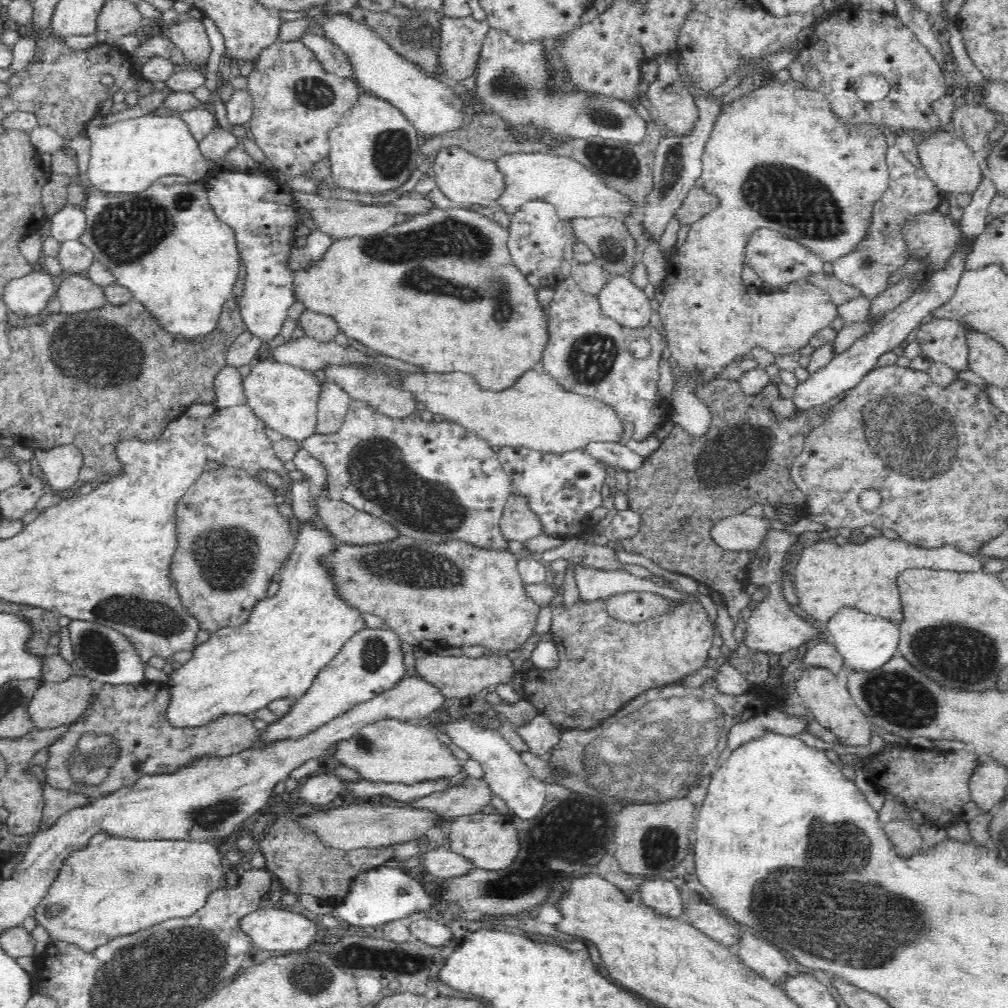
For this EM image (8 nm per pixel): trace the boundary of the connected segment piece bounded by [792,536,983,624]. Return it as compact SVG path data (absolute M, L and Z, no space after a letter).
M876 536L869 538L862 544L853 544L850 540L849 544L838 546L835 542L827 541L819 543L813 542L811 546L806 546L800 552L798 562L795 562L794 573L792 574L793 592L798 598L799 607L812 616L818 623L825 624L838 612L842 607L856 607L862 612L874 613L876 616L886 617L892 622L899 624L902 618L901 600L899 592L895 586L895 576L902 570L907 568L933 568L933 569L950 569L958 572L976 572L980 571L982 564L977 554L960 551L951 548L949 545L940 545L938 548L923 548L918 545L910 544L903 540L902 537L885 538L884 536Z

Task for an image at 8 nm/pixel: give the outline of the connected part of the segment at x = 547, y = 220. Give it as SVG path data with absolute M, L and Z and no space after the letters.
M532 200L511 216L507 226L509 249L515 265L522 271L526 280L534 287L554 287L569 277L574 261L573 244L578 240L569 221L562 221L550 204L542 200Z

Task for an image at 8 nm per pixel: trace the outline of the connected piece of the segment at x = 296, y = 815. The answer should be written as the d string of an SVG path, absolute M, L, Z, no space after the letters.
M302 802L292 805L278 820L272 823L263 839L259 840L259 849L266 859L266 867L286 887L286 891L296 896L303 894L313 895L318 898L332 898L332 900L345 900L351 886L351 875L367 871L373 867L382 866L388 860L397 859L398 844L373 849L361 848L343 851L336 847L327 847L322 839L316 835L314 829L300 823L300 818L310 816L312 812L326 812L334 806L313 805Z

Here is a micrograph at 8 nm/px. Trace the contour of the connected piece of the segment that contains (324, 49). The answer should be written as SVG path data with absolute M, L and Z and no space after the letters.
M307 30L300 36L299 41L312 51L314 59L322 65L324 71L332 75L352 78L352 65L344 54L325 35L316 35Z

